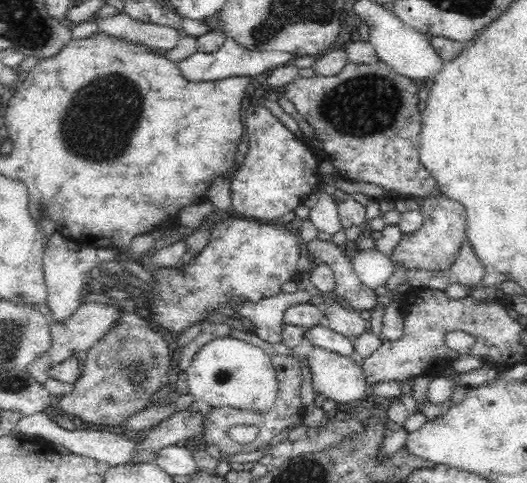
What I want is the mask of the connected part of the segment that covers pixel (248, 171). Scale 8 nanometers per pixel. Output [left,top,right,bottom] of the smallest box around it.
[230,102,320,222]

